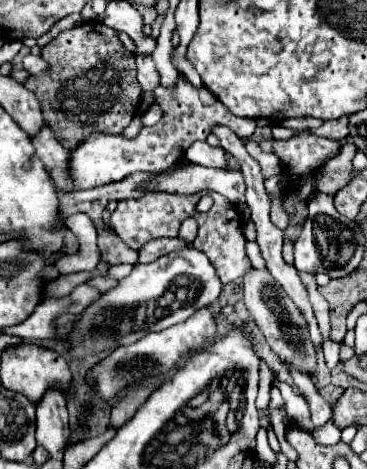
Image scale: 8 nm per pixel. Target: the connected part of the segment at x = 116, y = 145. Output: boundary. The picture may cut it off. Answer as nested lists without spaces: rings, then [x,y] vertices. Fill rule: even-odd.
[[[181,74],[177,76],[173,90],[157,86],[157,104],[163,112],[163,118],[151,128],[141,128],[137,138],[127,140],[121,134],[91,134],[85,142],[71,150],[71,178],[77,190],[89,190],[109,182],[119,182],[133,172],[167,170],[179,158],[183,158],[185,150],[193,142],[207,140],[215,126],[229,126],[241,140],[249,140],[257,128],[253,118],[237,118],[229,114],[221,102],[203,106],[199,100],[199,90]]]

